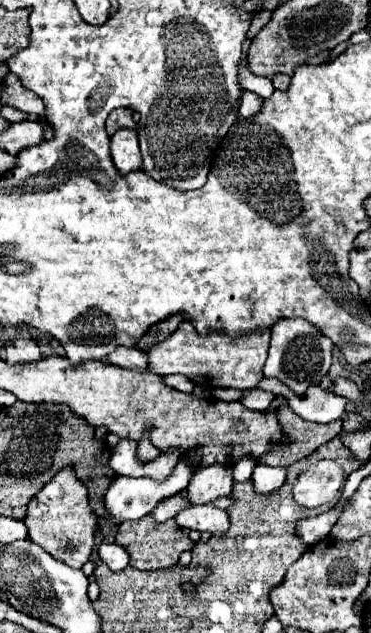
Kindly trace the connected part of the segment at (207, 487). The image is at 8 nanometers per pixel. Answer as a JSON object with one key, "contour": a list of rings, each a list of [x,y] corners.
{"contour":[[[213,464],[207,470],[199,470],[187,486],[191,504],[211,504],[217,498],[229,496],[233,492],[233,472],[227,466]]]}

